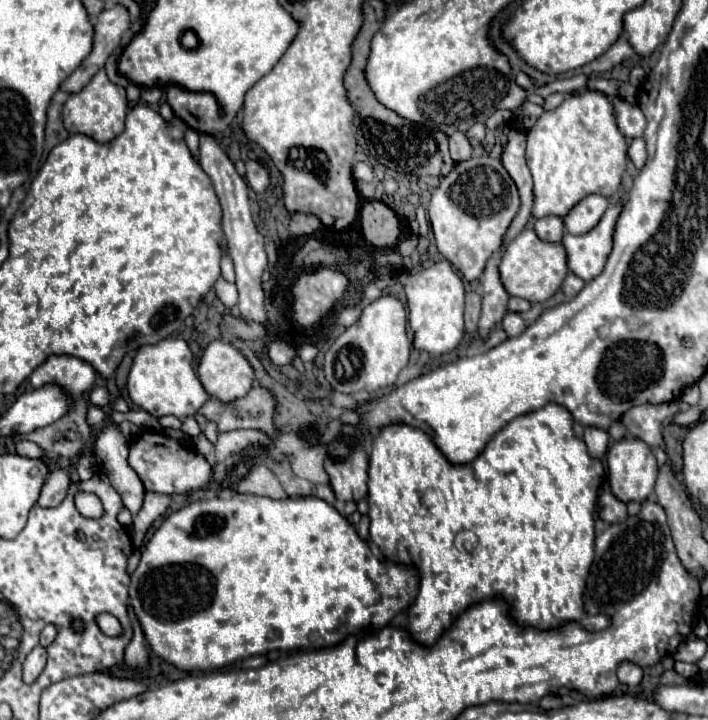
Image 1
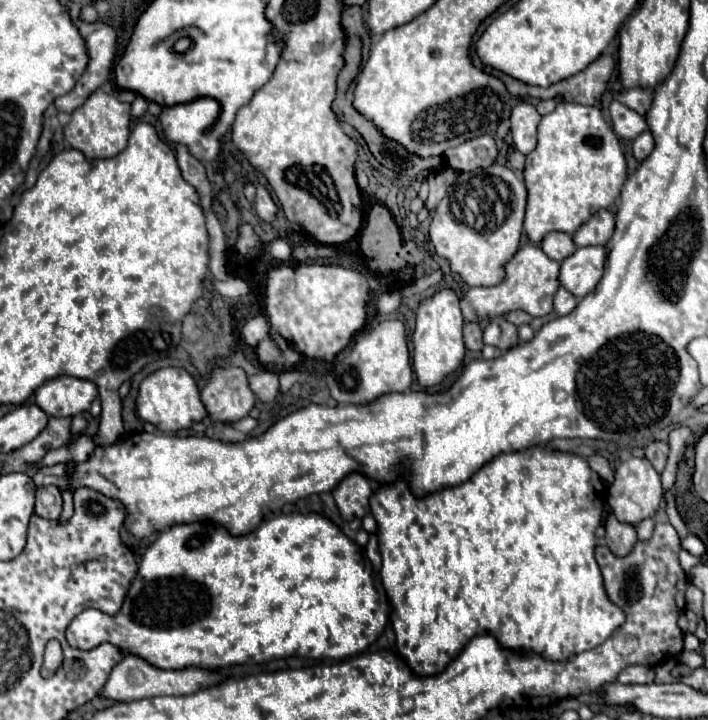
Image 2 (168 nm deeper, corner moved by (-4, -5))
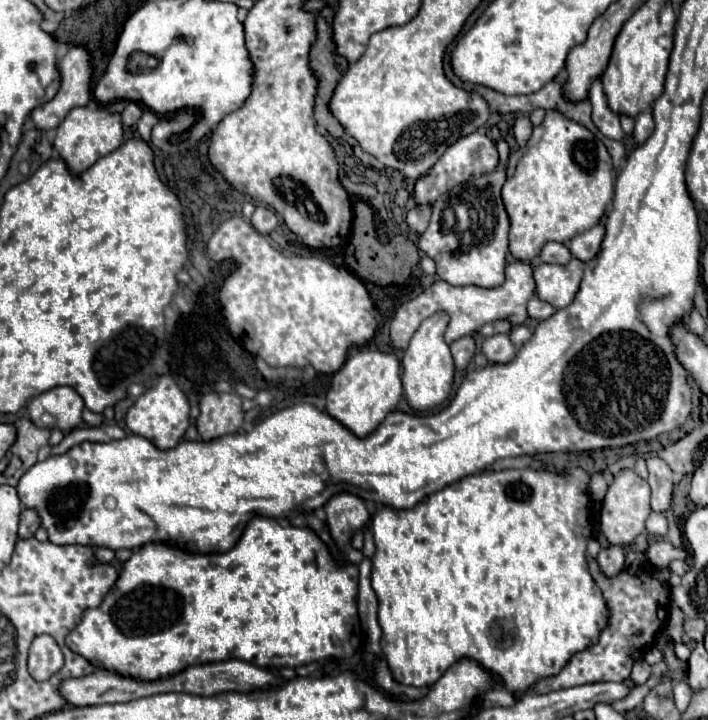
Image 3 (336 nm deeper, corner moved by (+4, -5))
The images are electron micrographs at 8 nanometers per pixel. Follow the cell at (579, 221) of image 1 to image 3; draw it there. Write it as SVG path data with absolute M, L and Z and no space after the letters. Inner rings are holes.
M598 224L594 228L590 228L590 230L574 236L570 240L570 244L568 244L568 250L572 252L574 258L578 258L582 262L590 262L596 256L596 252L600 250L602 238L604 238L604 226Z

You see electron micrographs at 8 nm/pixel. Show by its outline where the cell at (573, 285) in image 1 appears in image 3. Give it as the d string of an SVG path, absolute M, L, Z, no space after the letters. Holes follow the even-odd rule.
M532 298L532 300L528 300L528 316L530 316L530 318L544 320L544 318L552 316L554 312L556 312L556 310L554 310L550 304L546 304L546 302L538 300L538 298Z

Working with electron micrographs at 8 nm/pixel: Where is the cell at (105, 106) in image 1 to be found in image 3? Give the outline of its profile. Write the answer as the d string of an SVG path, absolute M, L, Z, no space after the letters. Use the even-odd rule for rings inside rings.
M88 104L84 108L74 108L68 112L64 122L56 128L56 140L54 140L54 150L60 154L60 158L66 162L68 170L72 174L82 174L86 172L98 158L114 152L122 144L122 120L120 114L112 114L102 106Z

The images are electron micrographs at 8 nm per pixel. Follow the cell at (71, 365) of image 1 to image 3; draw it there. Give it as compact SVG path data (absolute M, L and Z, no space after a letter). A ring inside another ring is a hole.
M58 386L52 388L28 402L28 414L30 420L36 426L42 426L42 414L54 414L58 418L58 428L66 434L82 424L82 410L84 410L84 400L80 394L70 388L70 386Z

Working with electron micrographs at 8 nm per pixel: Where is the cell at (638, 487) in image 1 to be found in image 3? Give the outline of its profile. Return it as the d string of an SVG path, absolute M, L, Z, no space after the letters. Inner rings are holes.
M620 470L612 486L608 488L604 504L602 504L602 518L600 518L602 534L614 546L630 546L636 540L636 536L644 534L644 522L650 512L652 512L650 510L650 486L646 484L646 480L642 480L632 470Z

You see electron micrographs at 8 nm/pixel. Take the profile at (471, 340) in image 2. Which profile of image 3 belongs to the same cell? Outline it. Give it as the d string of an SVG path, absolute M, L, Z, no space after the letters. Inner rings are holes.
M464 336L464 338L460 338L460 340L456 340L456 342L450 344L454 366L456 366L458 372L462 372L468 366L470 358L474 356L474 348L476 346L474 346L474 340L470 336Z

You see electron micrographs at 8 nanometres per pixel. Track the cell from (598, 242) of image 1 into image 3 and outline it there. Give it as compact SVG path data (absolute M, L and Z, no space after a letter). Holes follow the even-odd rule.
M572 258L572 262L566 266L544 264L544 262L532 264L536 298L548 302L556 310L566 308L578 292L578 286L582 280L582 266L584 264L576 258Z

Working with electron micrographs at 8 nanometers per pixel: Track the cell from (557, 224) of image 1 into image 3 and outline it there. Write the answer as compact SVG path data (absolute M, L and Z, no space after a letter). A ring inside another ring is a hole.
M548 242L544 248L542 248L542 254L538 258L540 262L550 262L550 264L568 264L572 260L572 254L568 252L568 248L564 244L558 244L558 242Z

